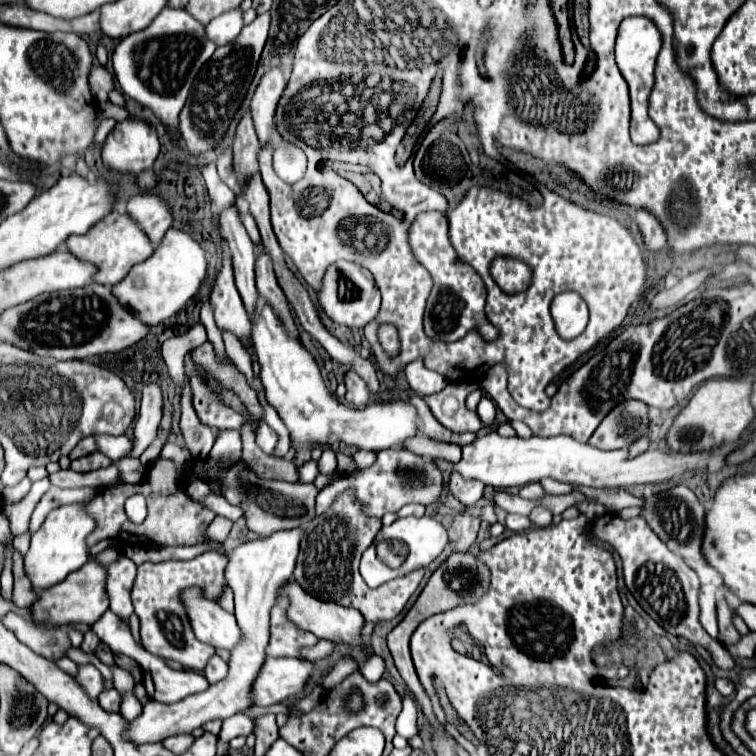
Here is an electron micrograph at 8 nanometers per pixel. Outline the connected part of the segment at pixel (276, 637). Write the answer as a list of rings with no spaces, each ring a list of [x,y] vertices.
[[[286,596],[278,598],[270,616],[270,644],[266,648],[268,656],[298,656],[300,648],[314,646],[318,638],[294,622],[286,620]]]

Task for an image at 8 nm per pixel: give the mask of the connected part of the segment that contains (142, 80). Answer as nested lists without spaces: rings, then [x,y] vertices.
[[[164,8],[146,30],[128,34],[116,46],[116,50],[112,54],[116,80],[118,80],[120,88],[124,90],[124,94],[128,94],[136,102],[148,106],[164,124],[168,124],[170,130],[176,132],[178,130],[178,114],[188,100],[190,86],[192,86],[198,70],[202,68],[202,64],[214,54],[216,48],[218,46],[206,38],[206,26],[202,22],[194,20],[192,14],[188,14],[186,10],[178,10],[178,8]]]

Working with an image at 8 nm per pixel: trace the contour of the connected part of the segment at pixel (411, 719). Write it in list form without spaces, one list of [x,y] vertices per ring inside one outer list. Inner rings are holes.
[[[406,696],[402,704],[404,704],[404,708],[402,708],[400,716],[398,716],[396,732],[408,740],[408,738],[412,738],[412,736],[418,732],[418,730],[416,730],[416,716],[418,716],[418,708],[416,708],[416,702],[414,702],[410,696]]]

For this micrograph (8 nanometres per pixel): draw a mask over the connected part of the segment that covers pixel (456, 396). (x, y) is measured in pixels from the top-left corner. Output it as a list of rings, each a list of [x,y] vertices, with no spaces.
[[[450,382],[442,392],[426,396],[424,402],[430,406],[436,420],[452,432],[478,432],[482,420],[476,412],[468,410],[464,400],[472,390],[479,389],[477,383]]]

